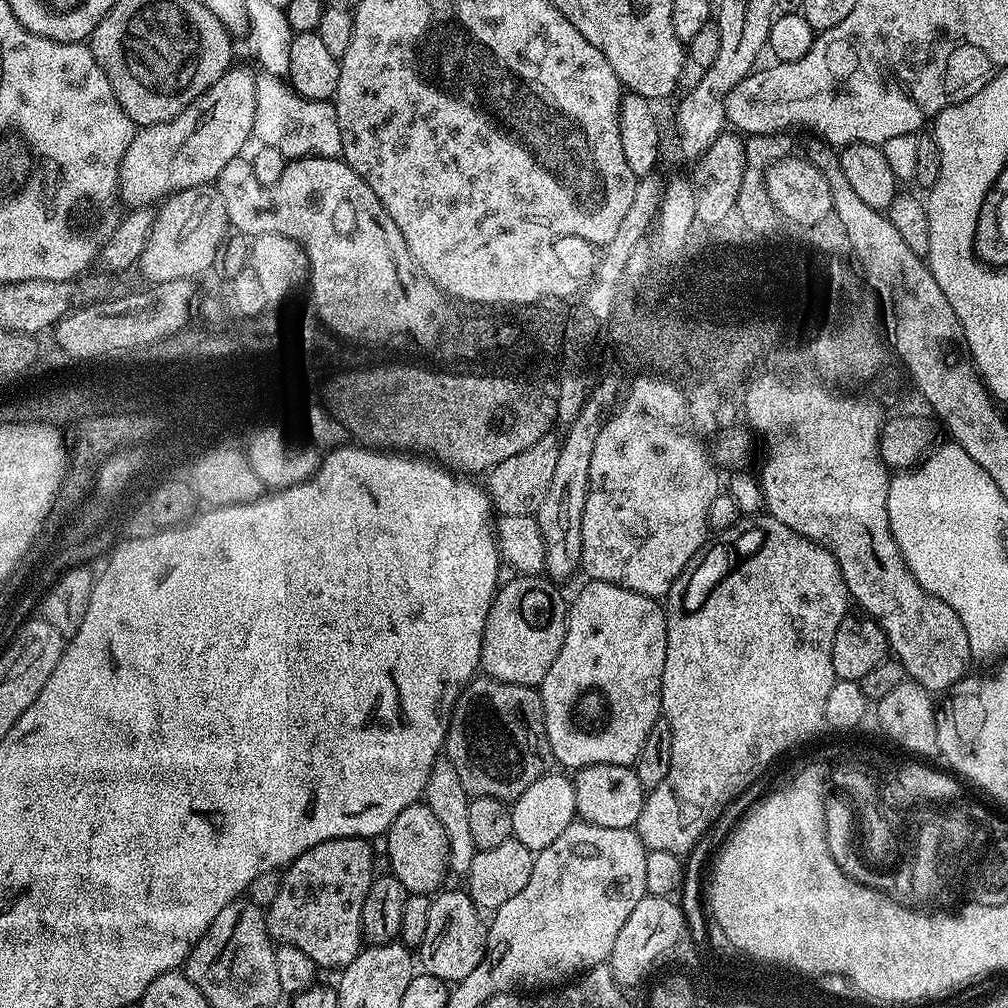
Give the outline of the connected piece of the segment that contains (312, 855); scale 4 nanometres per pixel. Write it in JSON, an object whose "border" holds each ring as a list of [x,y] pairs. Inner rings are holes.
{"border":[[[347,836],[346,838],[327,840],[310,850],[306,850],[294,863],[289,864],[287,868],[283,869],[282,875],[280,876],[280,885],[278,886],[278,898],[274,898],[274,902],[266,909],[268,934],[277,945],[289,944],[298,950],[302,950],[302,954],[306,954],[306,958],[314,961],[317,969],[320,970],[324,970],[324,968],[343,970],[347,964],[354,962],[354,958],[361,952],[362,945],[365,943],[362,910],[366,906],[366,894],[370,894],[370,886],[374,879],[374,871],[372,872],[372,848],[368,844],[371,843],[362,836]]]}

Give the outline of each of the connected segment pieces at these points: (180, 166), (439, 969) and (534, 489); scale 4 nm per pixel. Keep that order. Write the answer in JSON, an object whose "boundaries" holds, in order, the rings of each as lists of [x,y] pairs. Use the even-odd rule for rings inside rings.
{"boundaries":[[[[233,66],[210,86],[210,90],[190,102],[182,114],[165,124],[149,124],[136,131],[120,172],[122,198],[129,209],[155,205],[169,193],[183,188],[212,184],[222,166],[245,151],[248,140],[253,139],[256,77],[255,71]]],[[[440,890],[431,897],[430,918],[426,925],[426,938],[418,946],[418,964],[427,975],[445,982],[466,978],[478,962],[484,960],[484,947],[488,944],[488,929],[481,909],[468,897],[467,891],[444,892]]],[[[552,430],[545,431],[544,436],[534,442],[534,446],[526,446],[526,450],[498,462],[487,473],[486,490],[501,517],[537,515],[550,491],[554,470],[557,469],[561,441],[554,433]]]]}

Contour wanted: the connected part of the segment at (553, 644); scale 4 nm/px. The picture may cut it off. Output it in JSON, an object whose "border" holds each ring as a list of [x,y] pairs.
{"border":[[[513,575],[513,580],[499,585],[486,622],[480,663],[493,680],[536,688],[546,678],[562,642],[566,638],[569,601],[551,579]]]}

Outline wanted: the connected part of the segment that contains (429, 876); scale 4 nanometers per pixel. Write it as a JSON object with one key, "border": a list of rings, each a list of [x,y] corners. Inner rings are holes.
{"border":[[[417,802],[406,806],[406,810],[402,810],[402,814],[398,814],[388,828],[387,840],[388,860],[392,863],[391,875],[396,876],[410,894],[428,896],[443,885],[440,883],[444,875],[450,872],[446,830],[442,830],[442,822],[434,818],[434,810],[430,810],[427,804]]]}

